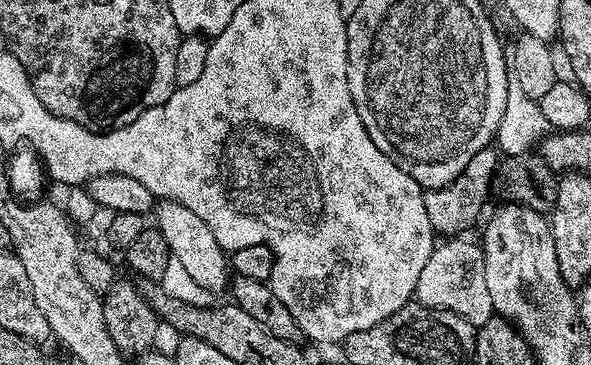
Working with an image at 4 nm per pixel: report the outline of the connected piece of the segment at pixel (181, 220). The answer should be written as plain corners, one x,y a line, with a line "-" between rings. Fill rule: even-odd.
160,199
153,208
154,227
169,242
171,259
181,262
186,273
193,278
193,282
203,287
208,294
214,294
228,287
229,284
229,256
228,253
213,238
213,230
193,214
193,210
188,210
186,206
181,206
172,200

